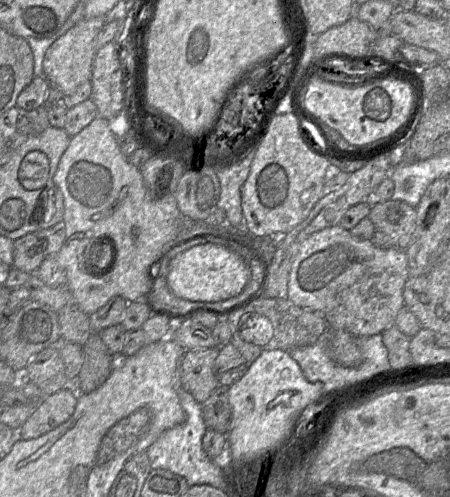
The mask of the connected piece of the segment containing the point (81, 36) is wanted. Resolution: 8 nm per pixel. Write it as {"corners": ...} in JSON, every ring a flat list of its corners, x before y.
{"corners":[[106,16,82,19,47,49,43,59,43,72,49,88,55,87,64,95,72,95,80,85,91,79,96,54,95,38,105,24]]}

